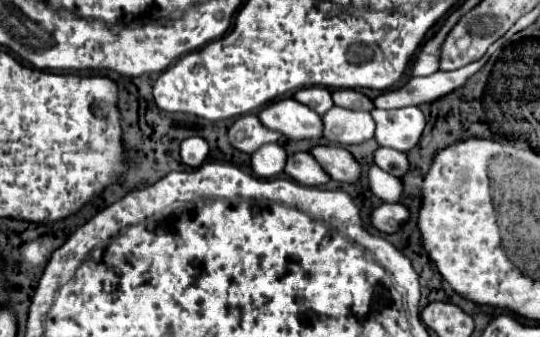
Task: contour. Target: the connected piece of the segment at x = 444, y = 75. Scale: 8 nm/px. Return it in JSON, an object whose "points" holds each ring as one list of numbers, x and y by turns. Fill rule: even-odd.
{"points":[[487,53,483,59,465,65,457,71,439,71,427,77,413,77,407,85,387,91,379,95,373,103,377,109,401,109,409,105,423,105,423,103,433,103,455,89,461,89,489,59,491,55]]}

